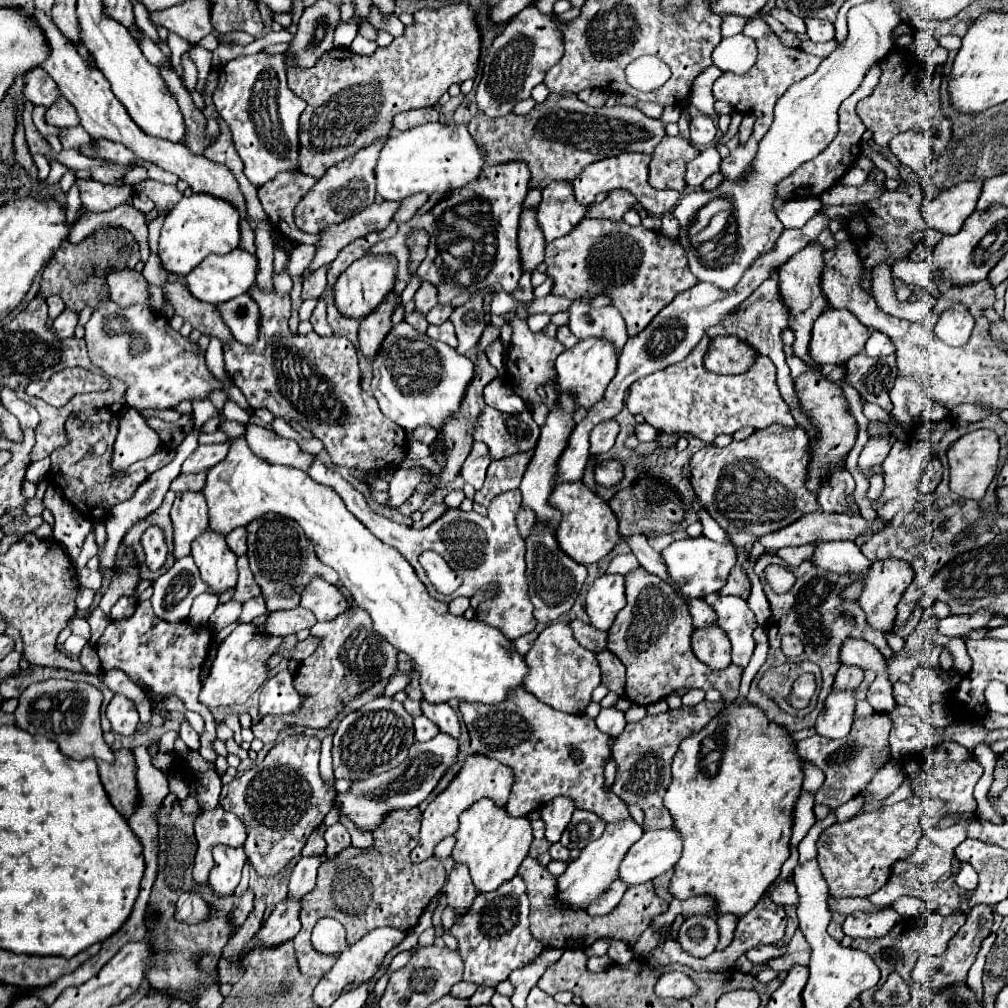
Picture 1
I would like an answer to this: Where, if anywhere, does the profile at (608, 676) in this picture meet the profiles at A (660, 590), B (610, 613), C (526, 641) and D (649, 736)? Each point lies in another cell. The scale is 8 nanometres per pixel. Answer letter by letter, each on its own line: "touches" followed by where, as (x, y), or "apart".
A: touches (622, 664)
B: apart
C: apart
D: apart

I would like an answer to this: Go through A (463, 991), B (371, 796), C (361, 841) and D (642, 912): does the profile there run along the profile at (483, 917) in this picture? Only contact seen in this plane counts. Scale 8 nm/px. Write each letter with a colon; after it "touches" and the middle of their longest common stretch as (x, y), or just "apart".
A: touches (471, 982)
B: apart
C: apart
D: touches (528, 911)

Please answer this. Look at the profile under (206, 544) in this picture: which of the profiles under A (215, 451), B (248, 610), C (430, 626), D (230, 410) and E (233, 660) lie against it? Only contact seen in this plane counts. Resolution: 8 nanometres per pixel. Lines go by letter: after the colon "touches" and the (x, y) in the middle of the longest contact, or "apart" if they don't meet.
A: apart
B: apart
C: touches (216, 533)
D: apart
E: apart

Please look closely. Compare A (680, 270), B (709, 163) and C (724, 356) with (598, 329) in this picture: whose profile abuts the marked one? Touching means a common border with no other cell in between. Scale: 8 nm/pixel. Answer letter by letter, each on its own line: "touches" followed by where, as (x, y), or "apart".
A: touches (621, 317)
B: apart
C: apart

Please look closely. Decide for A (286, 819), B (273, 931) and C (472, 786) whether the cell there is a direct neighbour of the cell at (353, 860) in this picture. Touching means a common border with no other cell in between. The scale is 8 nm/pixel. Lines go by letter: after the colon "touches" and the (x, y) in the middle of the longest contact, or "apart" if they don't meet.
A: apart
B: touches (299, 919)
C: touches (417, 844)

